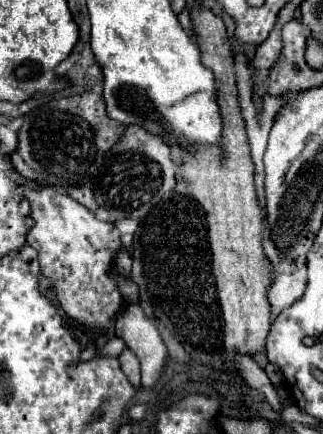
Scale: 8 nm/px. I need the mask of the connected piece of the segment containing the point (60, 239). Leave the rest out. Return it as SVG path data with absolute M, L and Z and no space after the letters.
M31 181L29 187L21 189L23 199L31 205L29 215L33 219L27 243L37 251L41 273L53 283L53 293L69 317L89 327L107 329L109 337L113 337L113 315L123 303L111 279L111 265L121 249L119 229L113 223L99 221L69 195L41 185L45 183Z

